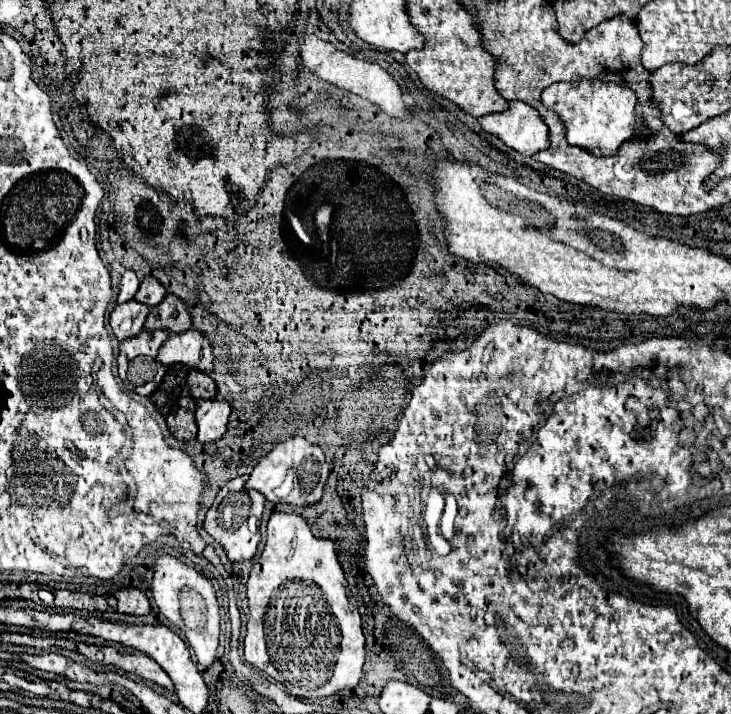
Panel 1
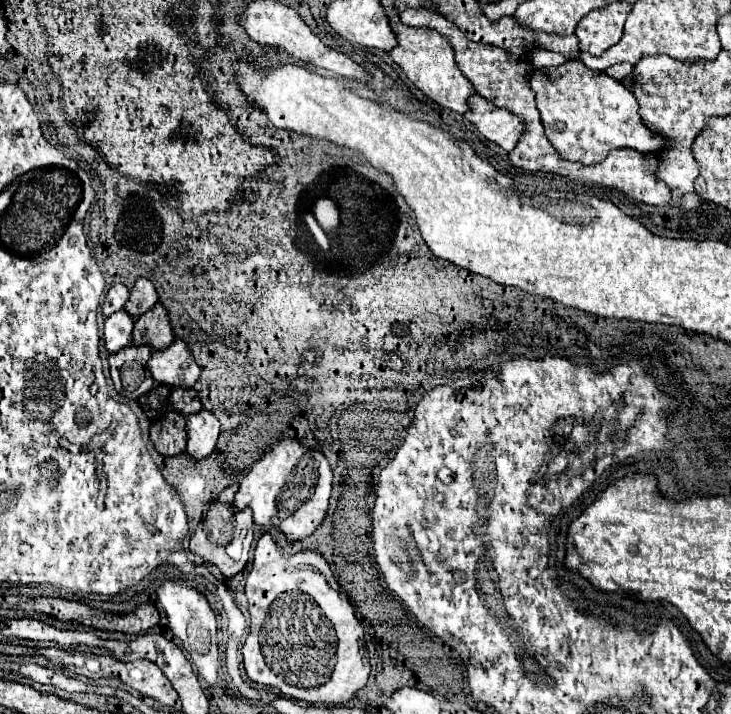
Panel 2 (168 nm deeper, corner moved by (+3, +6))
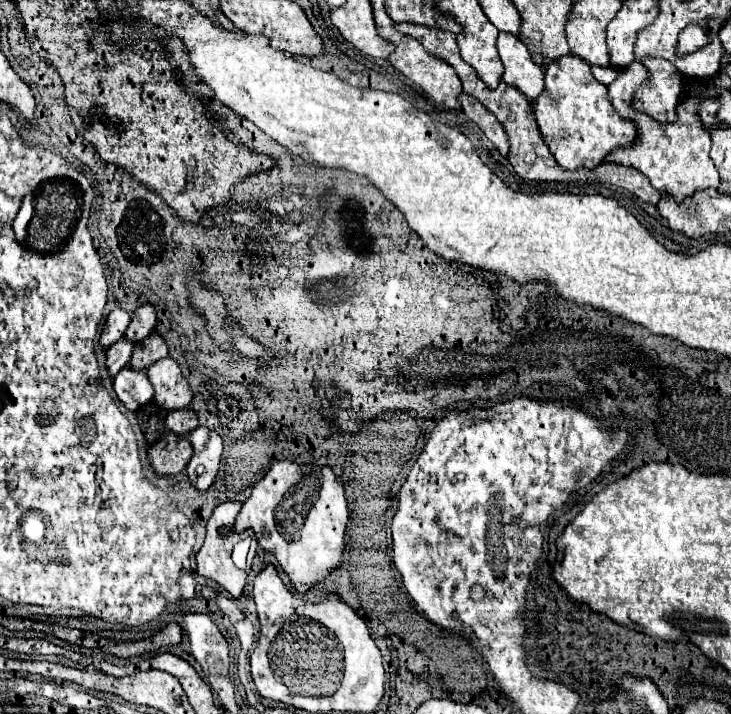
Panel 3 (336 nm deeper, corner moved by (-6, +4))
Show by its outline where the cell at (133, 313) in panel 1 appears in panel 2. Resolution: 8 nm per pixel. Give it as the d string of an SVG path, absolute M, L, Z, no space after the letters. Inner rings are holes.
M125 309L105 319L105 347L109 353L115 353L131 343L133 323L135 317L131 317Z

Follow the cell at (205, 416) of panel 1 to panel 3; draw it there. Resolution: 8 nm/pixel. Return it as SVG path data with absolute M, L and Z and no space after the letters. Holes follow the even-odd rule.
M198 427L188 435L188 441L192 443L192 459L186 467L186 475L192 483L192 487L196 487L196 491L206 491L220 467L220 457L222 457L222 439L206 429L206 427ZM196 467L202 469L200 475L196 475Z

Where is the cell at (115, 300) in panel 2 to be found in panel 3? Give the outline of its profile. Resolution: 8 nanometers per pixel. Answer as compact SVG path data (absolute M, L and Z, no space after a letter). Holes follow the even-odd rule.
M116 307L116 309L108 315L108 319L106 319L104 331L102 331L102 335L100 335L100 345L102 345L104 349L108 349L112 343L116 343L118 339L122 339L122 337L124 337L124 331L126 331L126 327L128 327L128 323L130 323L130 315L128 315L124 309Z

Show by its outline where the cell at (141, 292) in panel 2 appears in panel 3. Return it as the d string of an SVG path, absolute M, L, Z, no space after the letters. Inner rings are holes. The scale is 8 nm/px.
M144 305L134 311L134 317L128 325L124 339L132 341L132 343L144 341L154 331L154 325L156 325L156 309L152 309L152 305Z

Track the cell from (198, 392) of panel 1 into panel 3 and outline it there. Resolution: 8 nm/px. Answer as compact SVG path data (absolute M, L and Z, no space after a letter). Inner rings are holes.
M180 409L174 413L170 411L166 415L166 427L170 429L170 433L186 437L190 431L194 431L198 427L198 417L192 409Z

